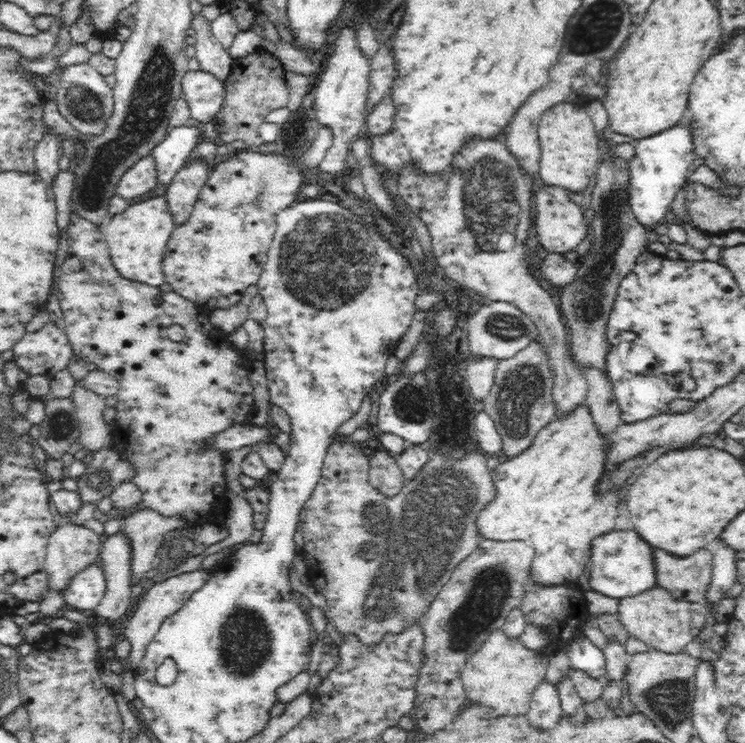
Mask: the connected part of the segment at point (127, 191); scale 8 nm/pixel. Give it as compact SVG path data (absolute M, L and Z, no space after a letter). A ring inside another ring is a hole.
M151 155L140 158L134 166L124 172L114 186L115 195L134 199L151 191L157 185L156 165Z

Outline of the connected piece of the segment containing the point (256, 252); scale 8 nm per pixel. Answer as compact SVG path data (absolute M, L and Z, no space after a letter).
M320 125L312 147L294 162L288 156L246 149L219 159L211 167L191 215L181 225L175 225L167 242L162 260L166 284L176 294L208 310L238 304L243 292L257 284L262 274L277 214L300 200L304 170L319 164L332 139L332 131Z

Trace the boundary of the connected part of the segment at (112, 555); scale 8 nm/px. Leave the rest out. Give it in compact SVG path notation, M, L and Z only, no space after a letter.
M117 529L113 536L104 536L102 548L100 548L99 565L103 569L104 579L106 579L106 594L102 598L101 604L94 609L95 618L113 624L122 621L132 599L132 548L130 540L121 529Z

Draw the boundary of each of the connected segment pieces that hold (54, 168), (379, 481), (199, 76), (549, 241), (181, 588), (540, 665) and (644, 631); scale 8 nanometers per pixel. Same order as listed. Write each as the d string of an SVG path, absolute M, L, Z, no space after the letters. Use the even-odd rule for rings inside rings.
M55 132L46 134L34 149L36 172L46 185L51 186L58 172L60 172L61 137Z
M376 451L369 457L369 481L386 496L396 496L407 482L396 459L386 451Z
M198 70L182 78L182 96L190 109L192 123L212 121L222 110L225 85L216 76Z
M545 185L536 190L534 194L534 232L539 240L541 250L545 253L558 253L561 255L574 256L574 252L578 244L588 237L587 221L583 215L580 205L576 205L570 200L566 190L561 187Z
M218 567L211 568L210 570L197 570L195 572L188 572L180 574L179 576L172 576L164 580L164 582L150 583L146 586L146 592L142 594L138 601L136 610L132 612L132 616L128 618L126 626L124 626L124 638L130 642L131 650L127 659L122 661L122 666L127 670L138 669L138 664L142 660L144 653L147 651L147 646L154 640L155 634L158 632L162 621L165 618L178 613L182 606L186 604L188 598L192 598L195 590L198 590L206 581L210 580L212 573Z
M496 630L485 638L482 646L468 657L461 674L465 698L483 706L490 714L518 716L528 712L529 702L538 684L545 681L548 659L538 650L530 650L518 638L508 638Z
M654 586L637 596L620 599L616 616L630 636L645 642L651 650L678 654L698 637L700 630L706 624L706 614L709 612L703 602L694 603L674 599L665 588Z

